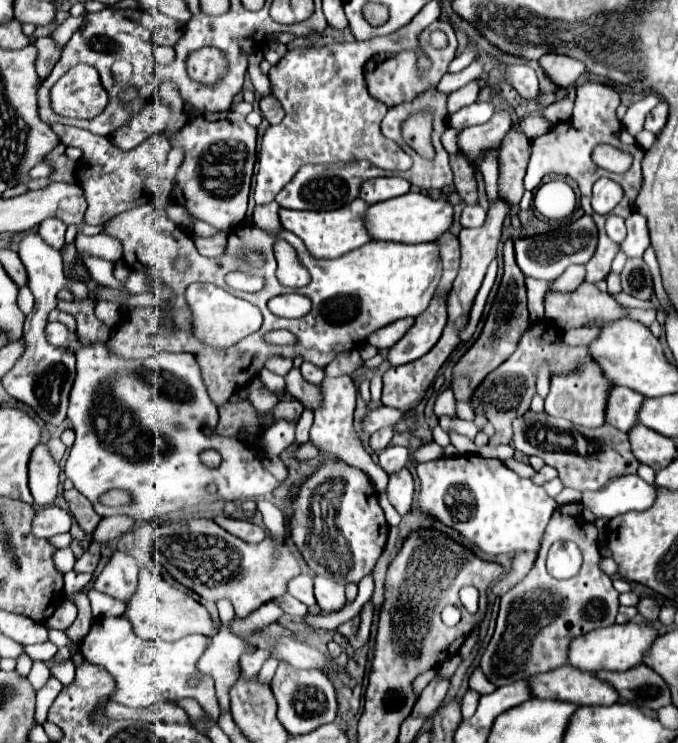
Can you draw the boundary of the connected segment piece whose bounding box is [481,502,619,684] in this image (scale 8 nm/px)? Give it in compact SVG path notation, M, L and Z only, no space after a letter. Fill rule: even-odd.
M571 502L571 504L561 504L557 506L557 510L553 512L539 556L535 560L535 566L531 568L531 572L517 584L513 586L507 594L501 596L501 610L497 616L497 628L495 634L487 646L487 650L481 656L481 668L485 672L485 676L489 676L495 684L499 680L499 676L517 676L517 680L537 674L537 672L549 672L553 668L559 668L565 664L565 654L569 648L569 642L581 634L587 634L595 628L605 628L615 624L615 616L617 616L617 608L619 608L619 592L613 588L611 578L599 568L601 562L601 554L597 548L597 516L581 502ZM555 540L573 540L579 550L583 552L583 566L579 570L577 576L569 578L569 580L557 580L553 576L549 576L549 572L545 570L545 558L547 558L547 550Z

